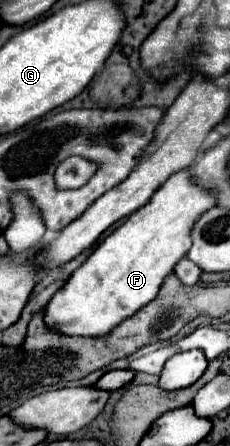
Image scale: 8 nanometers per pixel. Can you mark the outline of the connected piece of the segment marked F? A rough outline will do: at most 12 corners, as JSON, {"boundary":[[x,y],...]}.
{"boundary":[[176,172],[48,302],[104,336],[158,294],[214,198]]}

